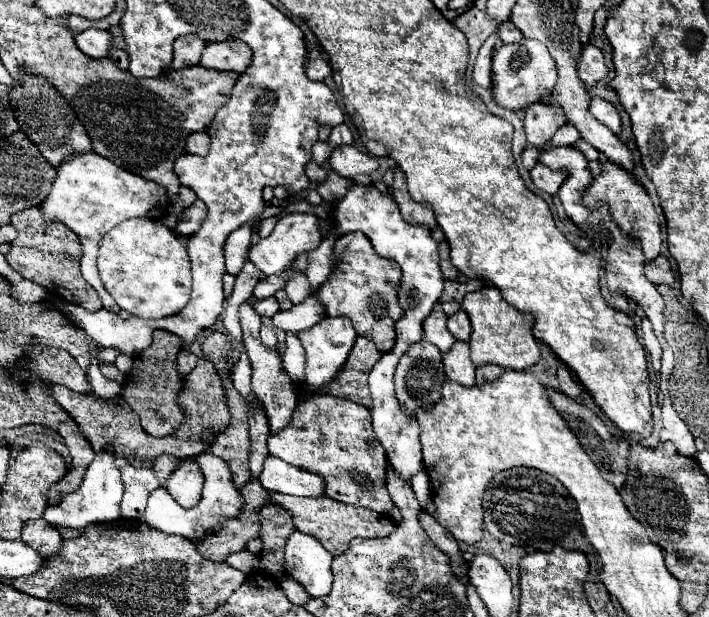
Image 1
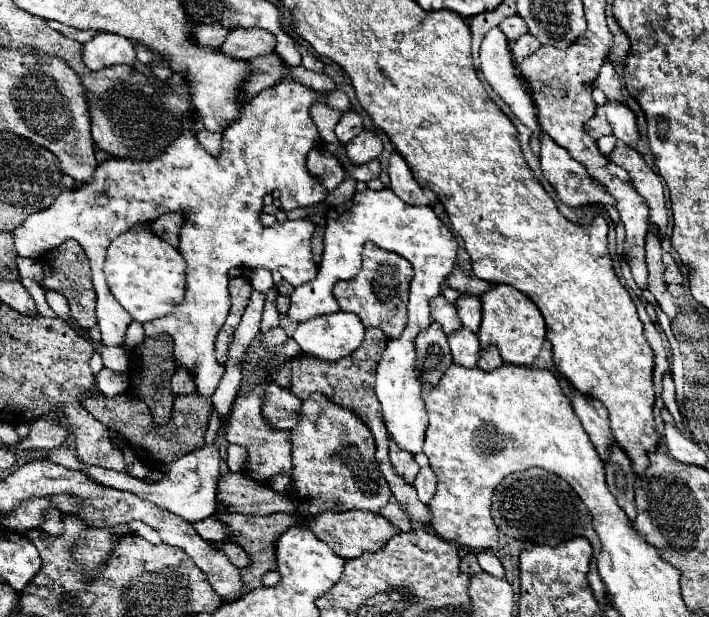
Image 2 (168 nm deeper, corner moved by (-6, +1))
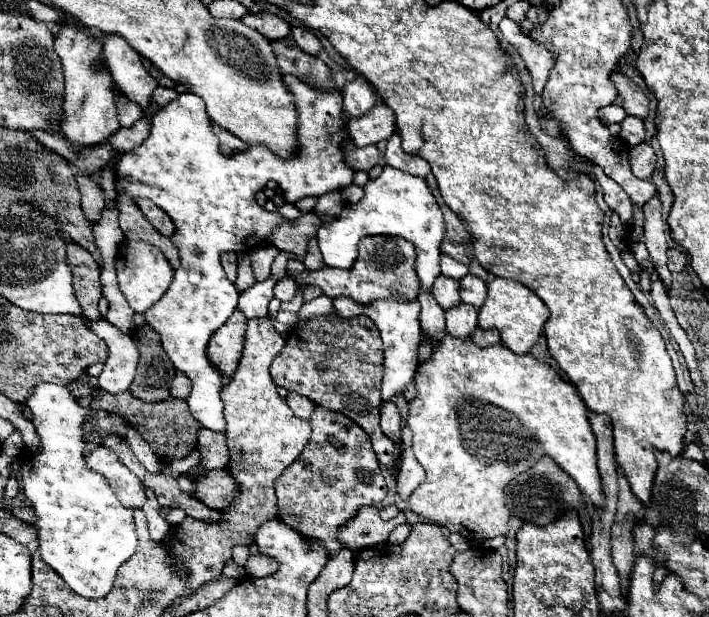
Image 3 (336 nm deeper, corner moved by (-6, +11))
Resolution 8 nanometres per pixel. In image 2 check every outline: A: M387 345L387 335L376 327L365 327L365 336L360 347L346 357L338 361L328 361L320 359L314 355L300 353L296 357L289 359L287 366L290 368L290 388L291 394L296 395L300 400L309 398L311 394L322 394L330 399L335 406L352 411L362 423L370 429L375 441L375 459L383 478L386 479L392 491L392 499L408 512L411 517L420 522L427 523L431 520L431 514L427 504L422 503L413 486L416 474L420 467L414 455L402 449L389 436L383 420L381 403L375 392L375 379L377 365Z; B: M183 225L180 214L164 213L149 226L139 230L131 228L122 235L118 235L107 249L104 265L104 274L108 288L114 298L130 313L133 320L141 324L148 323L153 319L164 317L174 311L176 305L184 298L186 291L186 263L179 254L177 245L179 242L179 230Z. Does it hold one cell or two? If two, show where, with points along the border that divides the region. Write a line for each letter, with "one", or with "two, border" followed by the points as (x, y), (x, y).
A: two, border (389, 436), (388, 458), (393, 466), (393, 470), (412, 484)
B: two, border (149, 226), (160, 238), (176, 248)

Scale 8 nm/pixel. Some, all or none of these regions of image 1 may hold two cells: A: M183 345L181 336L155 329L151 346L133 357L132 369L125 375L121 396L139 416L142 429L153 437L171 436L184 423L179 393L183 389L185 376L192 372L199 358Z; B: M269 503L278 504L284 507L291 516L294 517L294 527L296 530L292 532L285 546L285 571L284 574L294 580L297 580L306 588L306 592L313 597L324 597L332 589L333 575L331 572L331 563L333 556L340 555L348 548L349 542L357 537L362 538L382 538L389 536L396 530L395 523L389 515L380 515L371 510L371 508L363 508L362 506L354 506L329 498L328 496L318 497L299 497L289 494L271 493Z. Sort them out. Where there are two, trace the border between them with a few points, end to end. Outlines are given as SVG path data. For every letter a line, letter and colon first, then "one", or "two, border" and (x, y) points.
A: two, border (183, 349), (177, 354), (176, 367), (184, 376)
B: two, border (296, 530), (299, 529), (314, 535), (333, 555)

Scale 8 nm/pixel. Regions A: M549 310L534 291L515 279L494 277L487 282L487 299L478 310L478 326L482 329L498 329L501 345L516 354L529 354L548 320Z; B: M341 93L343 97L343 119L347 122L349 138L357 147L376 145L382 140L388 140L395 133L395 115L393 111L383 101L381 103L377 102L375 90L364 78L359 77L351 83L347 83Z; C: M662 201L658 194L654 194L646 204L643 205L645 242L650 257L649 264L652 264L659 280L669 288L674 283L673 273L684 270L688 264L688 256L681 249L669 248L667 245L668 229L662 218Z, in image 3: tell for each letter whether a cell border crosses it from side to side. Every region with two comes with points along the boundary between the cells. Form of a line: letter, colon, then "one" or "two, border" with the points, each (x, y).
A: one
B: two, border (377, 103), (364, 114), (354, 117), (347, 122)
C: two, border (668, 247), (666, 250), (666, 265), (672, 274)

